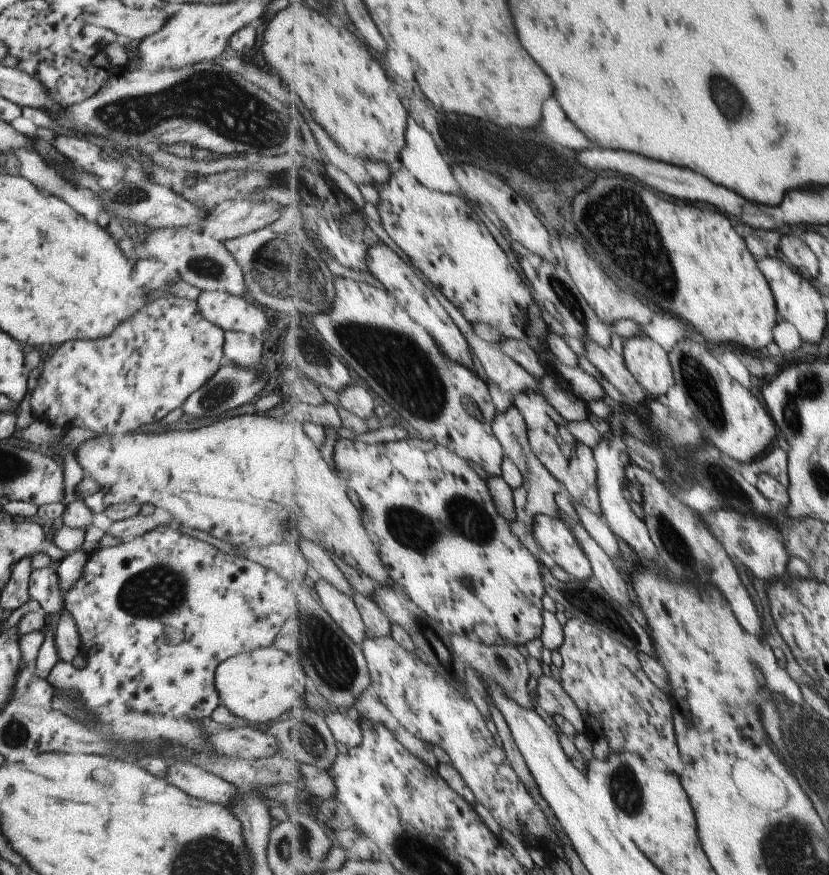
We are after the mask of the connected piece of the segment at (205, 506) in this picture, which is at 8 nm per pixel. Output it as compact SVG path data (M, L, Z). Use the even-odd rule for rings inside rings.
M267 405L257 413L244 414L239 416L231 416L231 418L223 418L217 420L207 426L199 426L195 429L166 430L163 432L123 432L123 434L101 434L95 438L79 443L75 448L73 456L77 464L82 468L83 476L89 477L100 485L97 492L91 493L83 500L85 506L93 513L102 512L104 508L112 504L121 504L132 502L134 505L145 504L145 508L153 508L153 512L167 512L168 516L175 522L179 522L185 528L193 528L193 530L201 530L217 540L228 542L236 547L266 547L267 545L276 545L288 541L291 545L305 546L307 543L317 543L319 546L327 549L330 553L335 554L338 558L342 558L347 564L356 568L359 572L365 573L372 579L375 579L383 587L397 588L396 582L393 580L392 570L382 561L380 550L371 542L367 528L363 526L363 516L358 508L353 508L349 504L347 494L335 484L335 472L333 468L325 462L323 454L319 454L319 446L305 432L303 423L291 423L283 421L279 418L276 408L273 405Z

